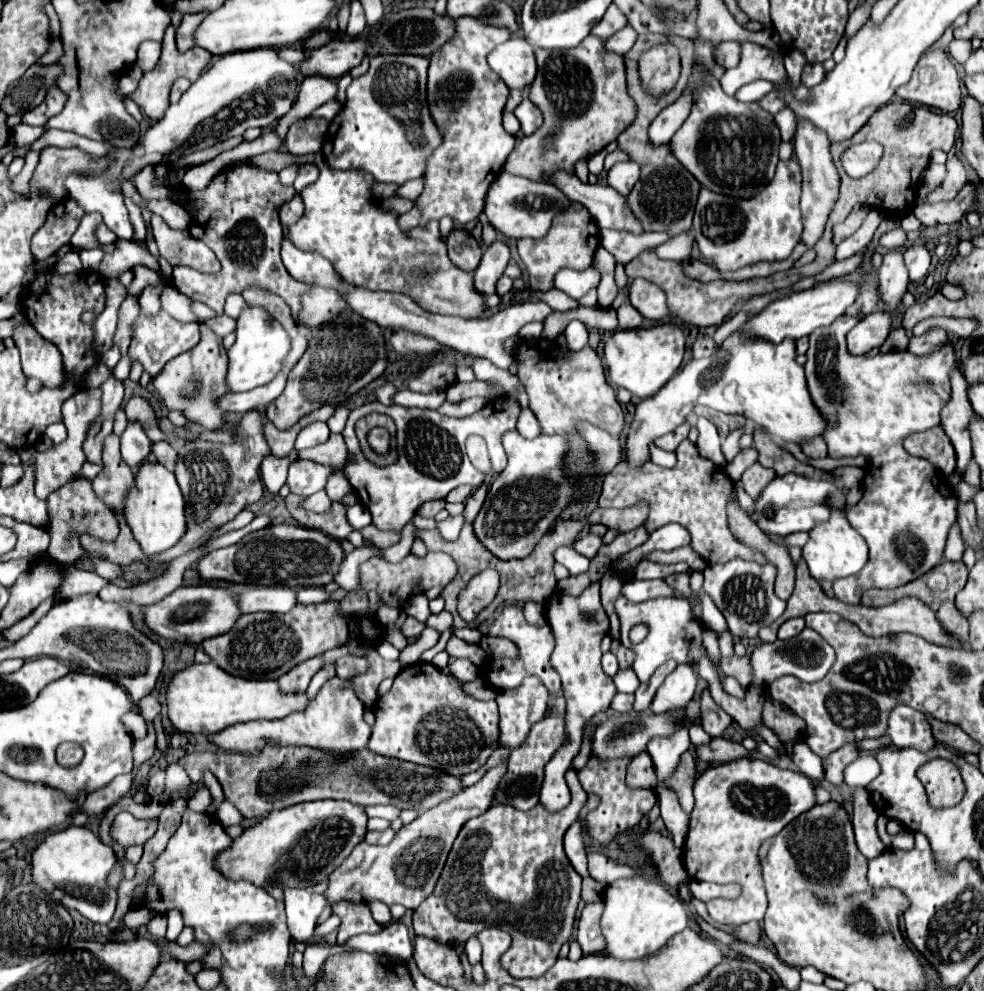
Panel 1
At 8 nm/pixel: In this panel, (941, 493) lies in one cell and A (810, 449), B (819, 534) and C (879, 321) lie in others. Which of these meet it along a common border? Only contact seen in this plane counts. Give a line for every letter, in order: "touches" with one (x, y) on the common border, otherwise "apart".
A: touches (825, 443)
B: touches (865, 543)
C: touches (846, 341)

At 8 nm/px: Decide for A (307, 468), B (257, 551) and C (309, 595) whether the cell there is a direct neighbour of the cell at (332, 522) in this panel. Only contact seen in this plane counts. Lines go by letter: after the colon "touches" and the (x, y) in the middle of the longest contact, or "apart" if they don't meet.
A: touches (298, 494)
B: touches (316, 530)
C: apart

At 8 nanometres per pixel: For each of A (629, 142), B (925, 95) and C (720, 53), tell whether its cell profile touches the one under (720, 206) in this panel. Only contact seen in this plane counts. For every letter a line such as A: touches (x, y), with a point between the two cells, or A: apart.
A: touches (694, 209)
B: apart
C: apart

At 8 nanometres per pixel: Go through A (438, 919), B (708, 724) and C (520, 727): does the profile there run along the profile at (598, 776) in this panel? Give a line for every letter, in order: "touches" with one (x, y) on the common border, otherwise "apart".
A: touches (581, 784)
B: apart
C: apart

